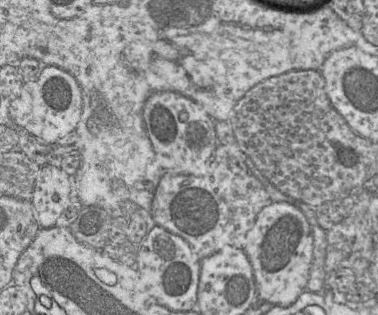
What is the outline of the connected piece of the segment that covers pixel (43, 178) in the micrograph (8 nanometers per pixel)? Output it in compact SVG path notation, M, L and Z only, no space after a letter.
M58 164L40 166L31 205L39 228L51 228L68 206L72 193L72 177L67 175Z

